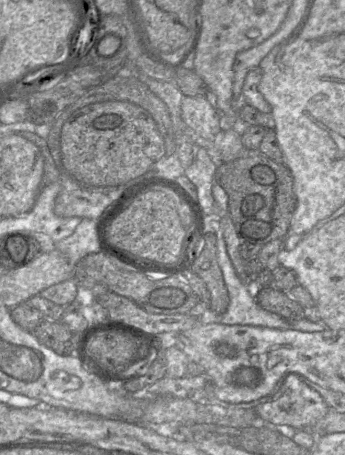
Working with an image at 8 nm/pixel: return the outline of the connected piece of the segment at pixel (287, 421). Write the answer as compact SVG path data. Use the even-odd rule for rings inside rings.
M287 373L279 381L279 392L274 400L262 403L254 411L260 420L276 425L286 425L295 429L310 428L315 422L323 418L329 407L320 394L310 387L306 381L295 373Z

